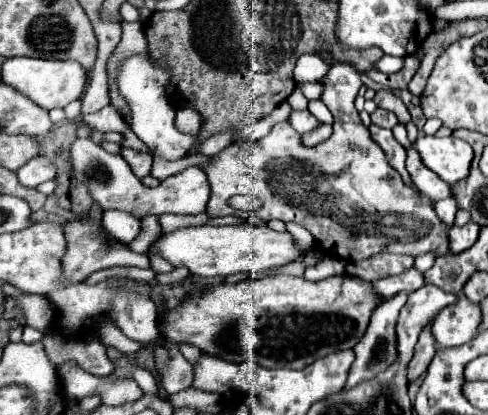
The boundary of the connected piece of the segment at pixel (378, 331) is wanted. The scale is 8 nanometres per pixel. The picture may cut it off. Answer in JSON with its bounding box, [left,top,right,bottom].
[344,293,408,389]

